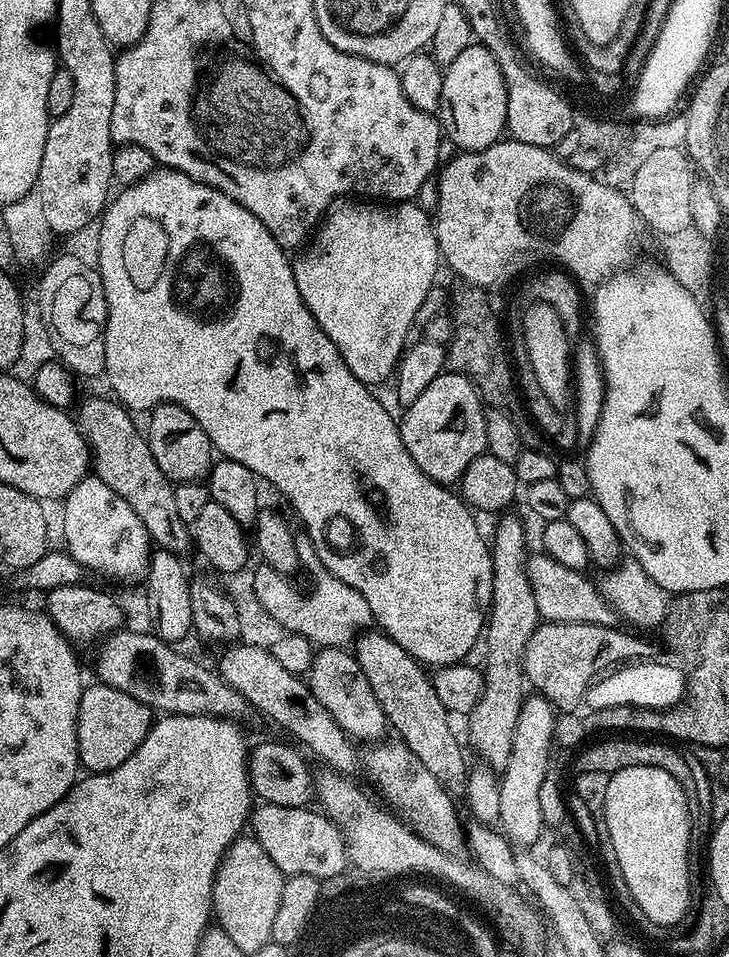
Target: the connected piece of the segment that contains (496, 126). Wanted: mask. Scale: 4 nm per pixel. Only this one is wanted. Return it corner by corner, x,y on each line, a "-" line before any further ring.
469,44
462,54
458,54
458,58
454,58
454,62
444,68
438,119
443,135
447,139
449,136
457,144
457,149
465,152
482,150
505,135
508,126
506,82
494,54
481,44

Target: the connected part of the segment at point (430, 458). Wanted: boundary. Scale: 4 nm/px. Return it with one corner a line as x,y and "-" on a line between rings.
447,370
434,378
422,395
403,409
404,417
401,415
398,420
402,442
410,450
410,458
414,458
418,470
445,486
459,482
466,466
487,453
484,410
485,405
471,380

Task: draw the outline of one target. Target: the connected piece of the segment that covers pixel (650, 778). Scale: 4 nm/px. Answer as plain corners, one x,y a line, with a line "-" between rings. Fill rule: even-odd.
630,766
607,777
602,788
602,807
608,840
614,846
614,854
618,858
618,866
622,870
622,878
626,878
626,886
630,894
634,894
634,902
650,922
660,924
664,929
679,925
689,906
694,901
690,886
687,866
688,839
690,838
690,821
688,820
686,794
682,786
666,770
658,766

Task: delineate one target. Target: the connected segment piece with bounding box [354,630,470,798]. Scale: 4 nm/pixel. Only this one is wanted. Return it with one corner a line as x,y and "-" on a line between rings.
368,630
357,637
354,655
391,729
396,730
395,735
414,751
414,755
421,759
426,770
438,779
444,789
454,798
463,797
470,766
450,726
450,714
440,703
425,667
379,630

